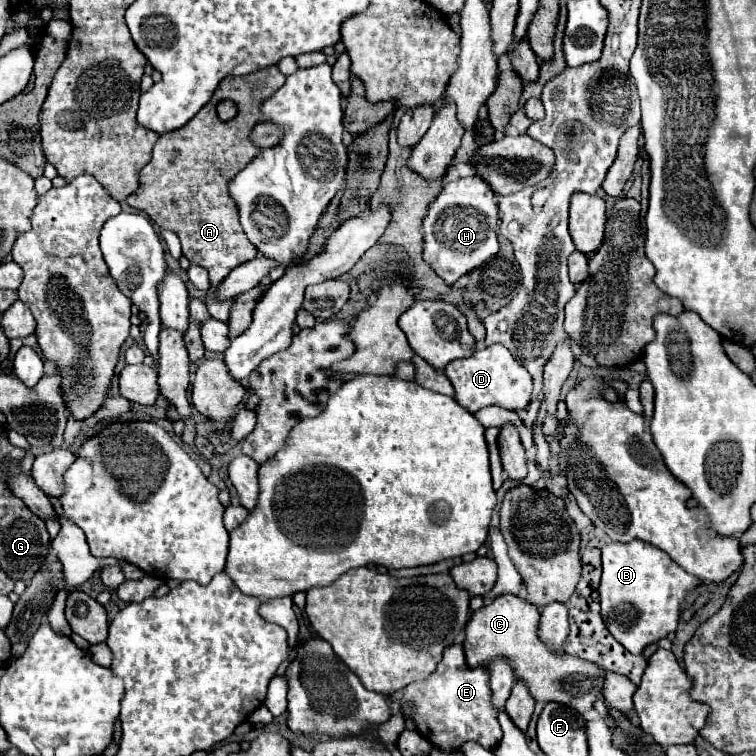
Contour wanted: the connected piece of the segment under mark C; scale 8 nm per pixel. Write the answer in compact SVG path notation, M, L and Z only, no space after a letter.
M503 595L491 601L489 605L477 609L465 629L465 657L467 667L485 667L497 657L505 659L515 679L525 683L531 697L541 703L557 701L563 705L573 707L579 713L585 713L593 707L593 701L601 695L603 687L603 675L601 667L589 661L583 661L575 655L555 655L549 653L549 649L543 645L543 641L537 635L539 625L539 611L535 605L529 605L527 601L519 599L517 595Z

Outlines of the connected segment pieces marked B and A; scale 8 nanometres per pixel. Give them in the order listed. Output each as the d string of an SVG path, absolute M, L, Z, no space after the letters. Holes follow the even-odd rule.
M609 543L603 547L603 577L601 577L601 615L611 635L633 655L677 629L679 605L699 581L683 571L665 551L641 543Z
M277 67L263 69L247 77L225 77L207 107L203 107L185 127L159 137L151 163L141 171L139 189L127 197L131 207L147 213L161 229L175 231L175 235L181 239L183 255L193 265L209 271L211 289L205 303L215 319L209 319L201 325L201 337L205 349L211 353L223 355L231 345L225 323L229 319L233 301L217 301L215 289L229 275L229 271L257 257L257 249L249 243L239 223L239 211L229 195L227 185L249 161L259 155L259 147L249 139L253 127L263 121L259 105L269 99L271 93L275 93L285 83L285 79L287 77ZM223 99L239 103L239 113L231 121L221 121L217 117L215 109Z

